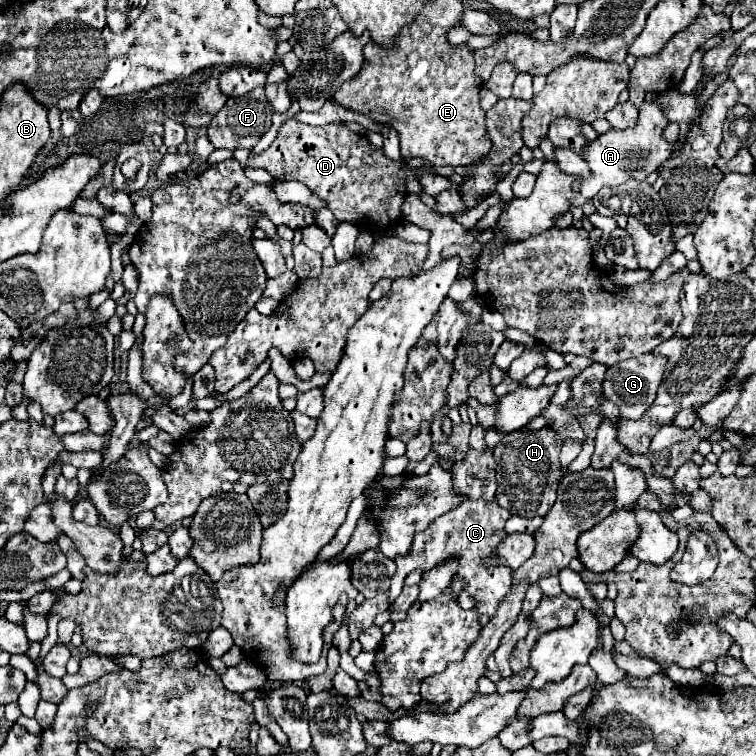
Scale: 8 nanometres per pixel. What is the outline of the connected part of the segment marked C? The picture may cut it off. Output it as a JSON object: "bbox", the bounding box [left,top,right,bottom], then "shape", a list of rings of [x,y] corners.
{"bbox":[388,499,512,617],"shape":[[[464,499],[454,511],[448,511],[442,517],[438,517],[436,521],[432,521],[426,531],[422,531],[414,537],[410,555],[396,559],[396,573],[392,577],[392,585],[388,591],[390,605],[394,603],[400,589],[404,587],[404,579],[410,571],[414,571],[414,569],[426,571],[426,569],[432,569],[432,567],[444,563],[450,557],[454,557],[458,561],[458,573],[454,575],[454,579],[464,581],[464,589],[476,599],[478,613],[486,613],[488,617],[494,617],[498,603],[510,591],[512,571],[502,565],[486,567],[484,561],[496,551],[498,543],[506,539],[504,523],[508,519],[510,519],[510,513],[506,509],[502,509],[496,501],[486,503],[486,501],[478,501],[478,499],[476,501]]]}

